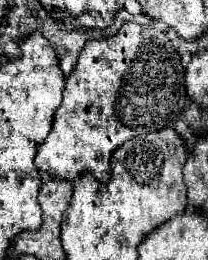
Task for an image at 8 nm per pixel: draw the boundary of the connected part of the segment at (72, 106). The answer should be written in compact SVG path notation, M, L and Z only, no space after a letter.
M125 22L115 36L93 40L79 54L77 68L65 80L63 102L55 112L47 142L35 156L35 166L41 176L49 174L53 180L77 182L85 172L89 172L97 182L107 184L111 178L111 154L133 136L175 126L187 102L189 100L183 88L181 56L171 48L167 34L157 32L151 26Z

